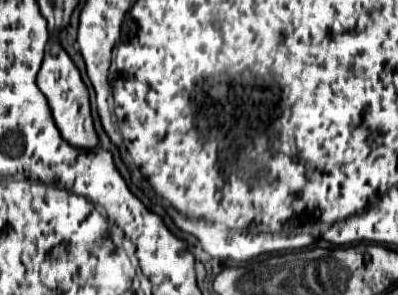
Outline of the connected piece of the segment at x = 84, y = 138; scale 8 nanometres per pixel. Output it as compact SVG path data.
M46 55L36 77L36 85L48 99L48 105L52 109L52 117L56 121L56 127L60 129L60 135L74 147L80 147L80 149L96 147L98 135L94 131L94 123L90 115L88 89L80 79L80 73L74 61L68 55Z

